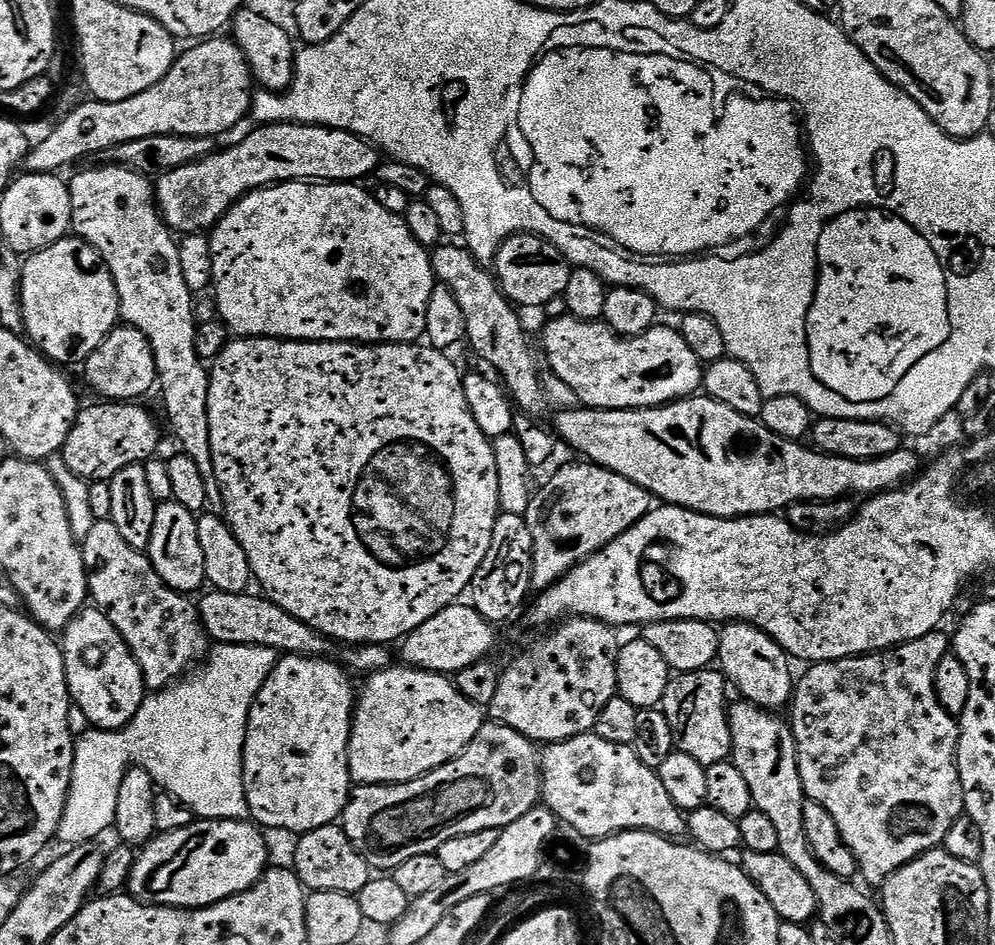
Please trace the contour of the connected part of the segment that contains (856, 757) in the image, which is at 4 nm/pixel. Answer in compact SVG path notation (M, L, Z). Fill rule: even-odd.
M944 630L926 632L922 638L900 644L897 648L889 648L882 652L869 652L866 656L851 656L845 660L825 660L811 665L812 668L804 677L799 677L790 701L790 723L796 739L796 749L800 759L800 777L804 787L804 795L811 803L821 804L834 818L838 825L838 834L842 834L842 842L854 854L859 875L864 875L863 883L883 885L902 866L911 860L917 860L924 852L939 849L943 845L946 834L954 822L965 815L964 791L960 785L960 775L956 765L956 747L960 741L960 725L957 717L951 716L938 702L936 693L936 671L938 662L950 652L950 636Z

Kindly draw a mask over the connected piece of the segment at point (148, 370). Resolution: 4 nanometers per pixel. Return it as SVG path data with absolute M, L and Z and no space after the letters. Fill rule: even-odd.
M127 326L116 327L102 342L102 346L98 346L98 350L94 350L94 354L84 361L82 371L89 386L100 395L97 397L108 402L139 401L139 396L146 395L158 384L154 354L146 334Z

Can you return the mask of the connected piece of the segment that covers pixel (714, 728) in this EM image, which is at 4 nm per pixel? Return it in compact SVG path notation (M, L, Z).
M719 671L686 672L669 679L662 711L670 722L675 751L690 754L694 762L708 769L723 764L732 754L732 731L728 721L729 689Z

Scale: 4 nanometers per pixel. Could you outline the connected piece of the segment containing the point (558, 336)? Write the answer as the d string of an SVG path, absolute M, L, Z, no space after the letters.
M561 314L544 328L544 352L548 355L551 375L557 376L586 408L626 410L627 408L661 408L676 400L687 400L701 391L704 368L700 359L686 346L686 338L675 327L657 326L641 336L620 336L603 322L579 320Z

